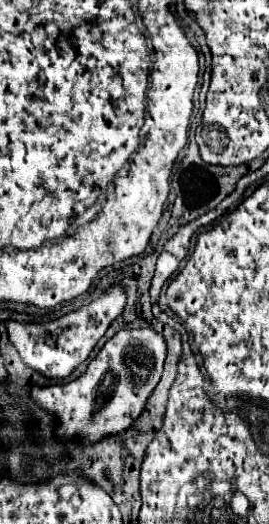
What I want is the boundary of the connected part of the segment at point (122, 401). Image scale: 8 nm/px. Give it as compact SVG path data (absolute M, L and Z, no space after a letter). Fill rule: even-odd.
M121 329L111 337L99 355L89 363L87 371L67 385L33 387L31 395L37 405L53 413L59 419L57 435L63 439L81 437L85 443L99 441L105 435L119 433L141 415L147 397L161 379L165 361L165 339L155 329ZM133 345L143 351L137 353Z

